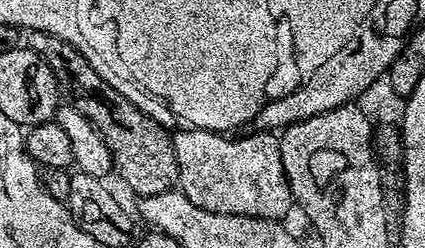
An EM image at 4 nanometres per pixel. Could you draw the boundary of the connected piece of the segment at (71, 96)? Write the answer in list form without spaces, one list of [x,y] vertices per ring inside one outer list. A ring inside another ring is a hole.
[[[48,32],[26,33],[26,47],[31,48],[53,70],[57,82],[65,85],[65,96],[77,111],[85,114],[89,122],[105,138],[105,144],[111,151],[114,171],[136,192],[139,198],[153,194],[165,194],[178,185],[179,172],[177,154],[174,153],[172,133],[159,124],[149,114],[145,114],[129,98],[121,95],[117,88],[111,88],[109,82],[88,57],[81,55],[68,40],[57,38]]]

